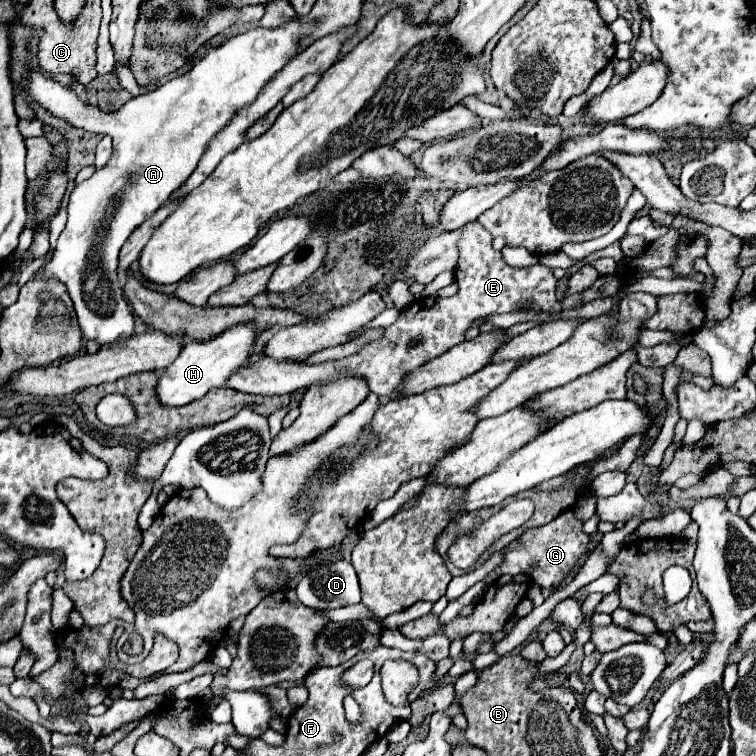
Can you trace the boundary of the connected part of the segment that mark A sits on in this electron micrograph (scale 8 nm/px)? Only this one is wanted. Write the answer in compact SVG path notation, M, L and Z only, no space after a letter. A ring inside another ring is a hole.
M297 16L275 30L255 28L237 34L211 50L183 76L165 82L155 92L131 98L115 112L103 112L97 106L81 102L71 86L63 86L37 68L31 72L25 92L33 102L75 128L105 132L113 138L109 162L95 170L89 180L73 188L67 204L67 226L59 236L53 260L45 266L45 276L59 278L67 286L85 340L95 340L99 346L113 346L119 338L133 336L133 312L123 300L117 278L117 256L121 246L131 232L161 208L191 176L209 140L239 108L255 100L275 72L299 54L299 38L309 34L313 26L313 22L303 24ZM89 268L101 270L101 280L107 282L107 288L93 300L87 298L83 290Z

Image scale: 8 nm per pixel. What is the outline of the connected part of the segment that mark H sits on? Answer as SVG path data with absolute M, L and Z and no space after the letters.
M239 324L209 342L185 344L181 354L175 358L175 362L169 368L165 368L163 374L159 376L159 382L155 386L157 400L169 408L185 406L205 396L211 388L221 388L229 380L229 376L249 360L255 338L257 338L257 330L251 324Z

